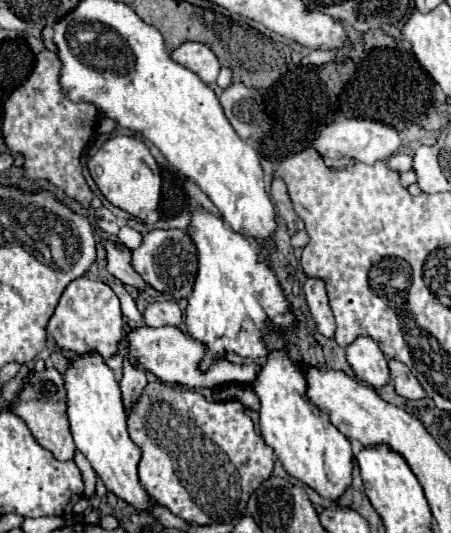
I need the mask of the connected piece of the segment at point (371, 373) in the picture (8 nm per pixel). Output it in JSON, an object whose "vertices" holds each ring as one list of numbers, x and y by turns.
{"vertices":[[358,336,354,344,346,346,346,358,358,380,378,388,390,382,386,356,370,336]]}

